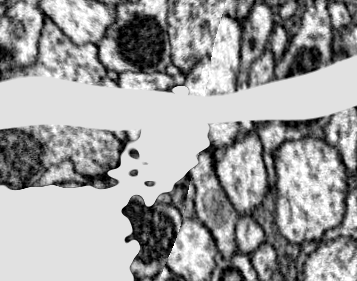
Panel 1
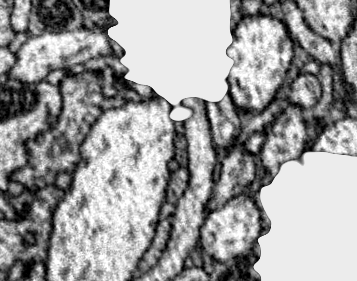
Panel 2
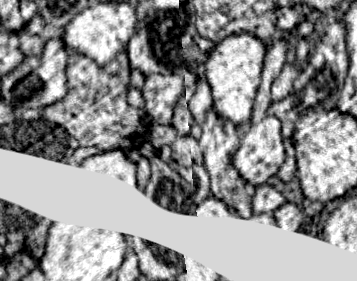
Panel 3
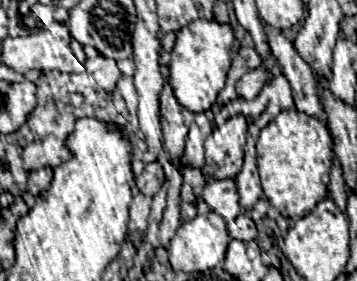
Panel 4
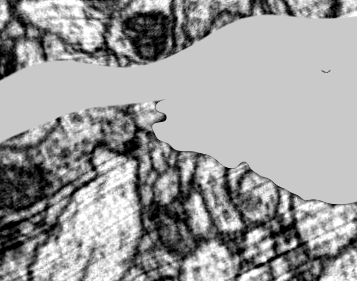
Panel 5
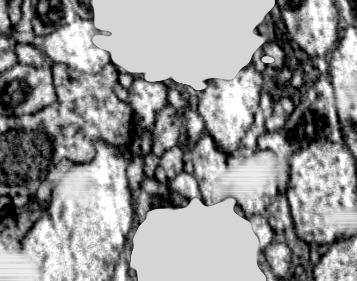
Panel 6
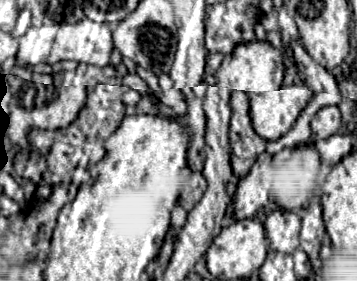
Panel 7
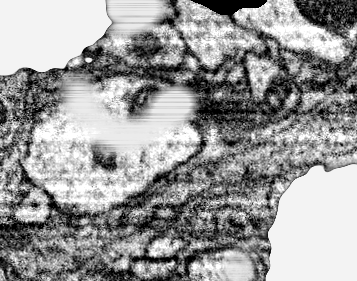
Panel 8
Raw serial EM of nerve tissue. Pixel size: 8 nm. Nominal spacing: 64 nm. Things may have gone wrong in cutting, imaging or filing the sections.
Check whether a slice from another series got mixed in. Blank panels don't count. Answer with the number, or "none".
8

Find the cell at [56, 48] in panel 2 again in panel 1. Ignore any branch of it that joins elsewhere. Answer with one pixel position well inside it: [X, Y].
[77, 16]

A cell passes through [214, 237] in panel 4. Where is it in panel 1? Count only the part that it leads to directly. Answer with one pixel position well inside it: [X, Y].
[191, 254]

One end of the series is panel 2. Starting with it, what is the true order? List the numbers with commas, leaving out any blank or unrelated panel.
2, 7, 4, 5, 6, 3, 1

